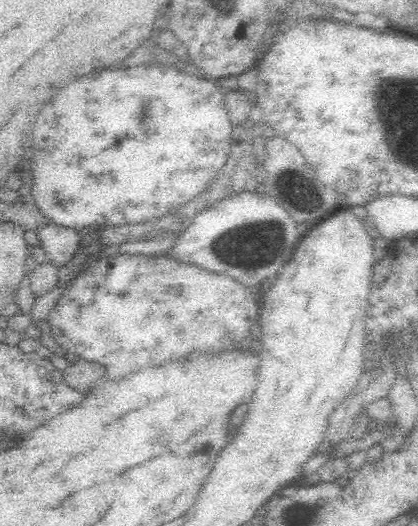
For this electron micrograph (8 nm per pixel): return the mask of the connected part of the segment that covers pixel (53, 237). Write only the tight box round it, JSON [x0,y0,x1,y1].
[35,224,83,267]

